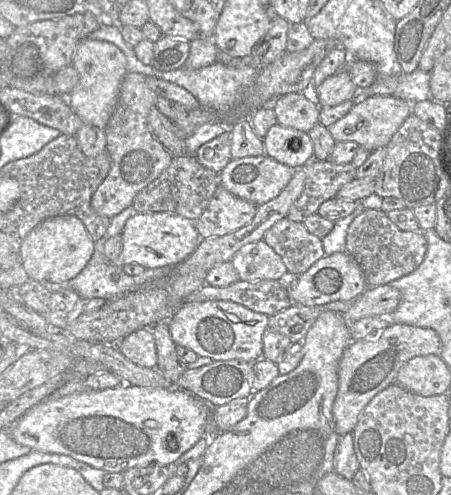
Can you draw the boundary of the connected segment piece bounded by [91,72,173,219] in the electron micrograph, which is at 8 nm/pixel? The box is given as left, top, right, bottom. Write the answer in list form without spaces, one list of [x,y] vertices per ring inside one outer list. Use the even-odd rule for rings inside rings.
[[[137,72],[126,74],[121,85],[117,105],[105,129],[106,152],[111,159],[111,168],[105,180],[93,194],[91,208],[98,215],[110,219],[130,207],[135,196],[155,180],[171,164],[173,159],[170,152],[153,136],[149,128],[148,116],[151,109],[156,107],[158,95],[147,85],[147,77]]]

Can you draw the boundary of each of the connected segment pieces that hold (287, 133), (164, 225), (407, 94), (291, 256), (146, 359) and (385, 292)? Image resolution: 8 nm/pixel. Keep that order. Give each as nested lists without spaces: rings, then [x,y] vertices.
[[[276,123],[263,138],[265,155],[291,168],[313,159],[313,143],[307,132]]]
[[[167,212],[134,213],[127,220],[121,235],[121,254],[112,263],[119,267],[139,264],[145,269],[175,266],[185,261],[201,241],[194,221]]]
[[[416,68],[411,73],[402,72],[388,81],[375,80],[370,86],[358,88],[352,99],[354,104],[375,95],[391,95],[409,103],[432,99],[429,87],[429,72]]]
[[[287,217],[267,230],[263,241],[281,257],[291,275],[306,272],[325,255],[322,239],[311,234],[302,222]]]
[[[141,328],[125,336],[119,341],[118,349],[137,365],[147,368],[157,366],[156,343],[151,328]]]
[[[390,285],[367,287],[344,316],[348,323],[367,316],[389,316],[397,309],[400,300],[400,291]]]

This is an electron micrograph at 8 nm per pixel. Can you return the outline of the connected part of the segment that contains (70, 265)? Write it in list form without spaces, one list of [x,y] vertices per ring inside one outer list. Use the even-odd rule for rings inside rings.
[[[74,215],[47,218],[25,237],[21,244],[21,263],[30,279],[40,283],[66,284],[88,264],[95,250],[83,222]]]

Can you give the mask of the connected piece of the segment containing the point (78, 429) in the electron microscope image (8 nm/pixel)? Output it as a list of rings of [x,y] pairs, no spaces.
[[[122,383],[113,388],[103,390],[87,389],[62,398],[44,400],[30,408],[12,425],[11,435],[15,442],[23,446],[28,446],[32,450],[68,455],[94,468],[102,469],[106,473],[121,472],[123,474],[125,471],[134,467],[144,467],[150,464],[169,465],[173,463],[205,436],[206,418],[211,408],[212,406],[206,401],[180,388],[141,387],[129,383]]]

